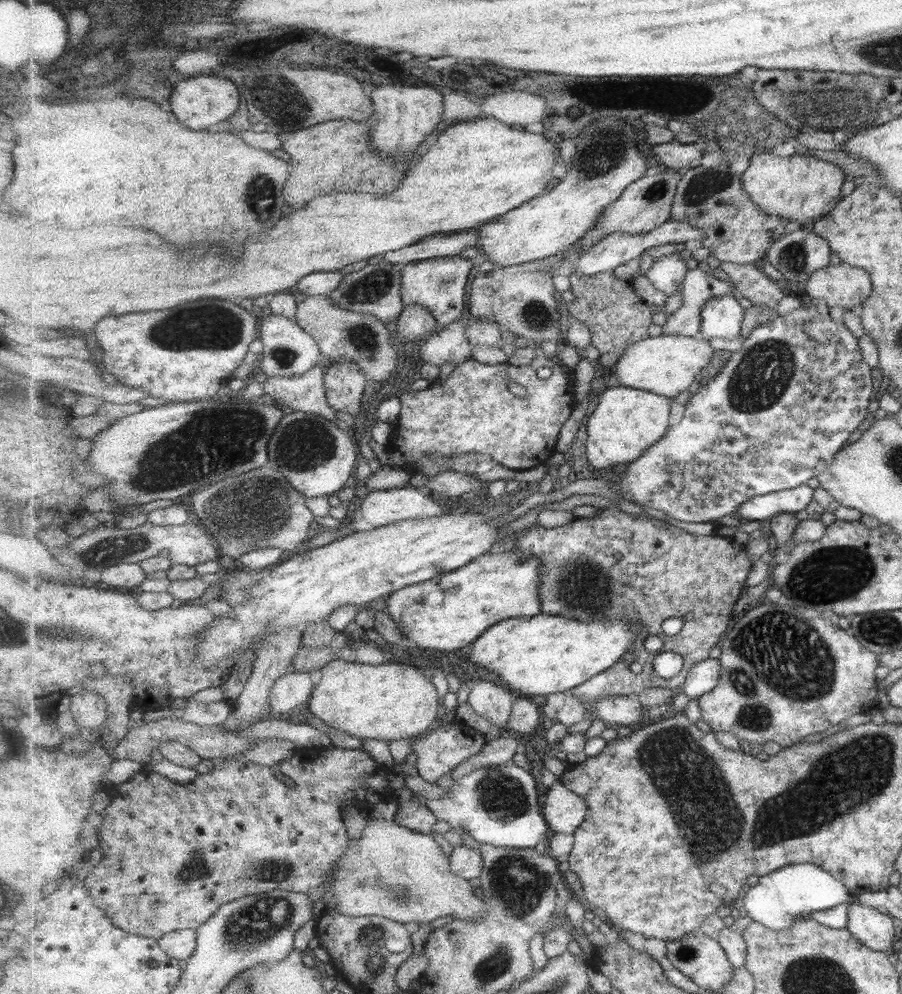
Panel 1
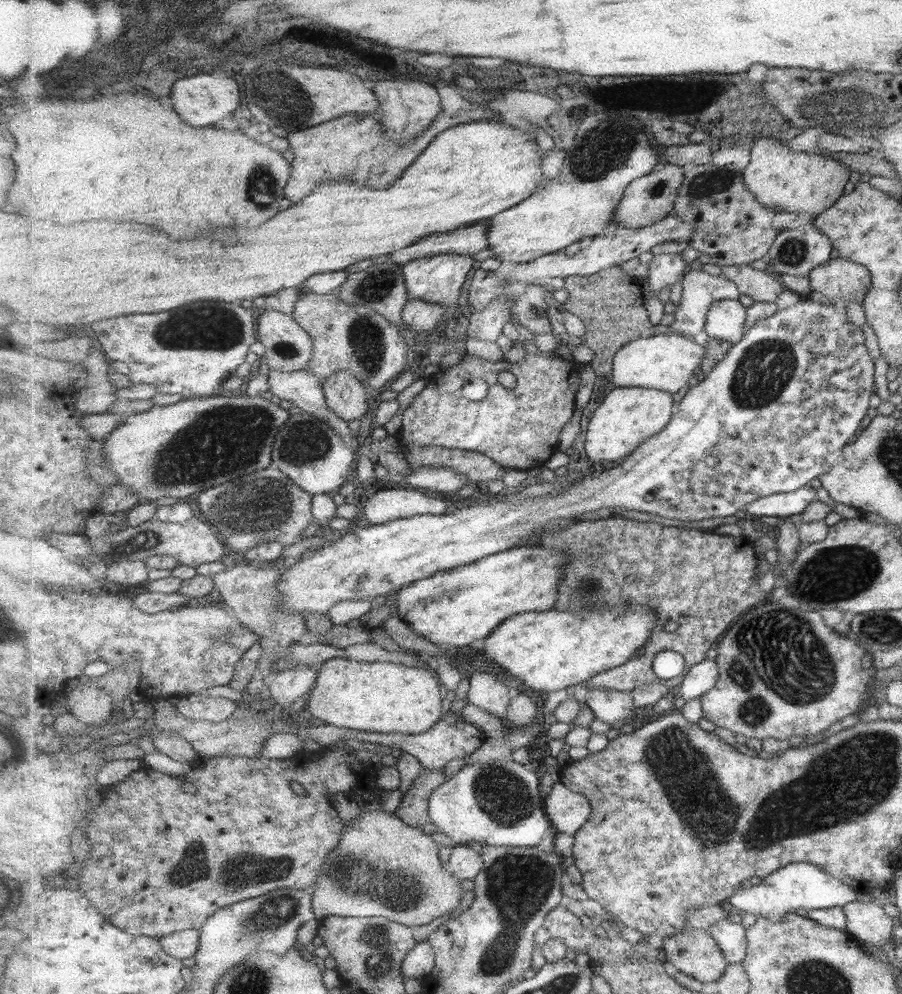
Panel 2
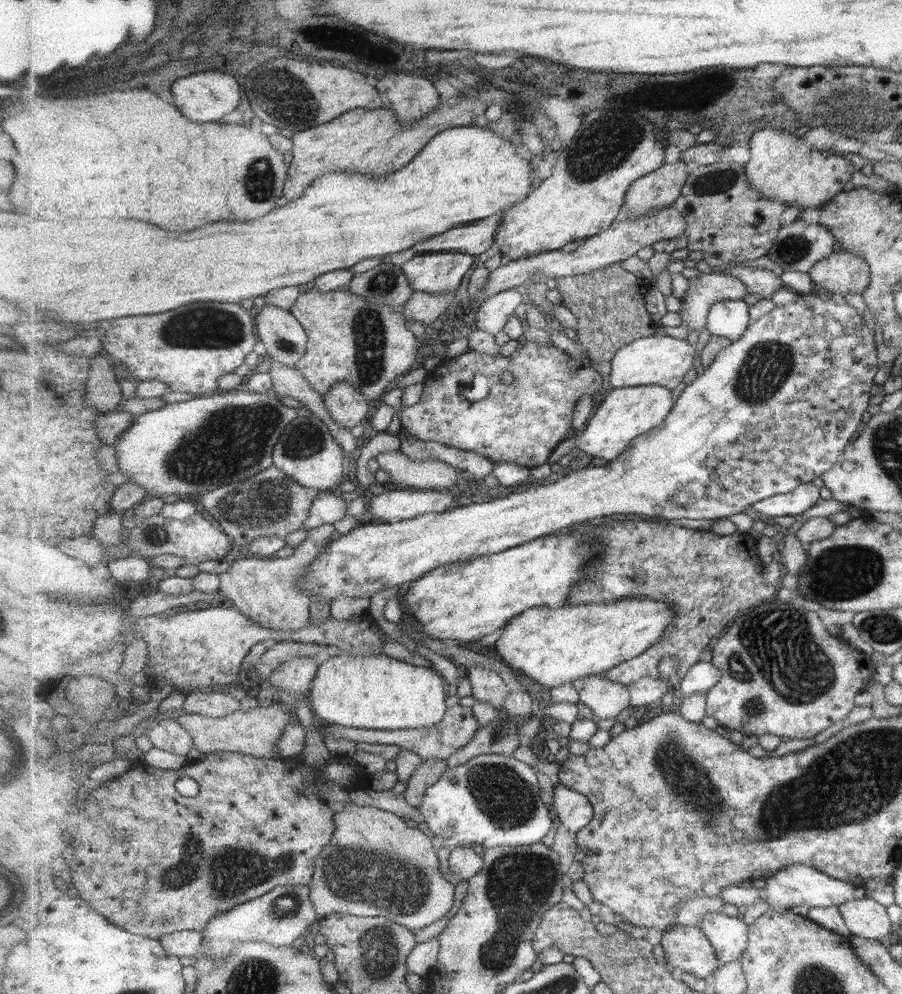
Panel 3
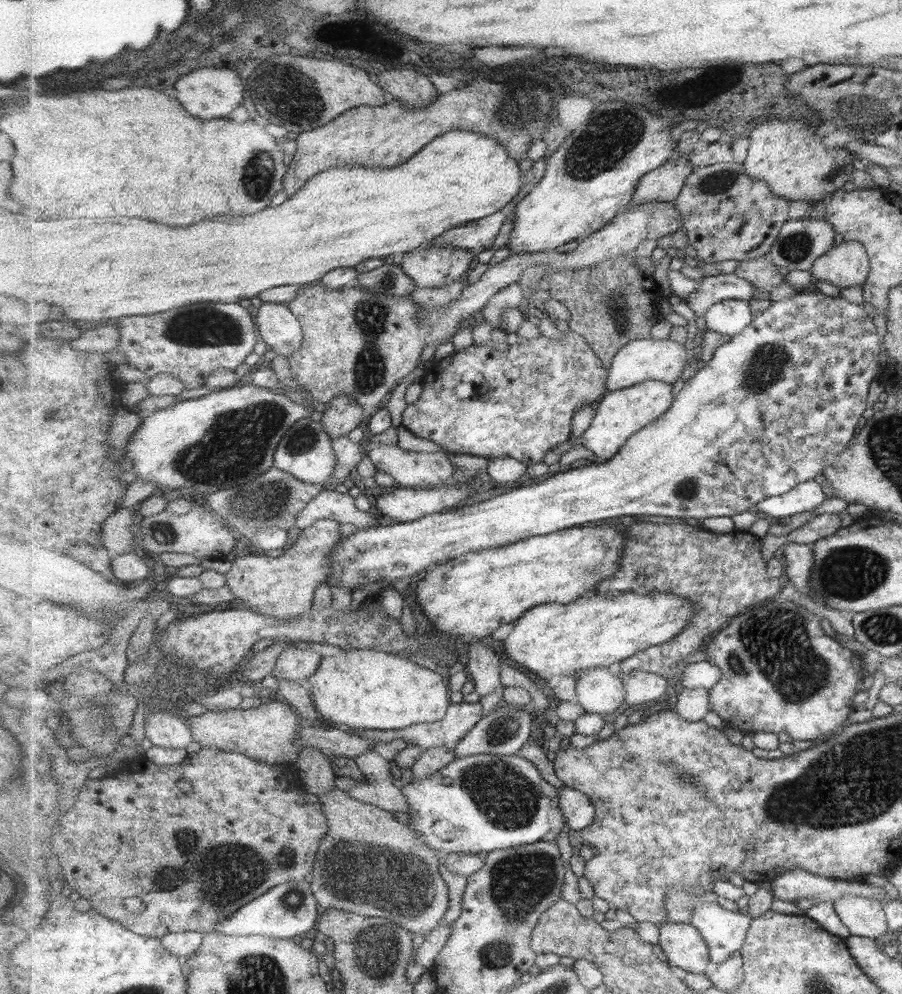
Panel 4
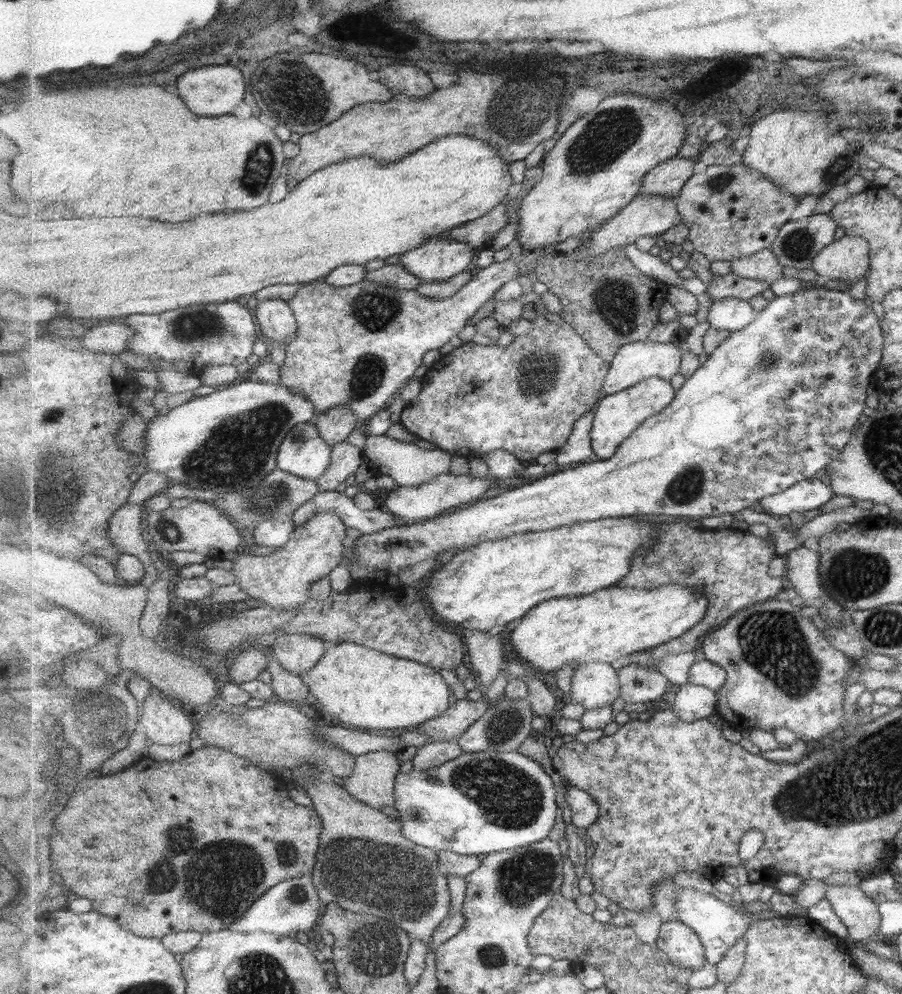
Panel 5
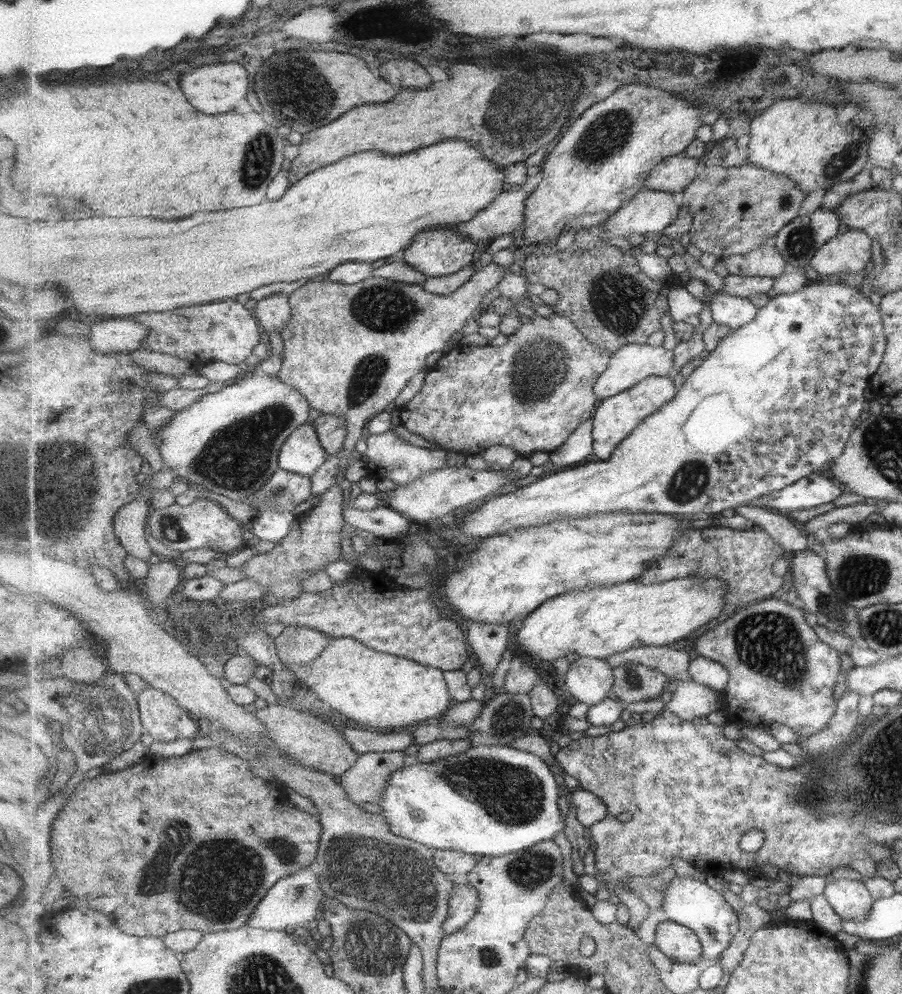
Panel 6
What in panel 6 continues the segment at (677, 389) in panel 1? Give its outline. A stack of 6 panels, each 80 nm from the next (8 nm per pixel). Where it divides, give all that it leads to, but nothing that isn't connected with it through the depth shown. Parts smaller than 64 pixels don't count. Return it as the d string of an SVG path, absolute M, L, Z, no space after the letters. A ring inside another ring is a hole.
M647 343L625 345L612 356L610 367L595 384L595 392L601 402L610 396L618 395L620 392L637 386L643 379L650 376L672 376L675 370L675 359L674 349L667 350L662 345L651 346Z

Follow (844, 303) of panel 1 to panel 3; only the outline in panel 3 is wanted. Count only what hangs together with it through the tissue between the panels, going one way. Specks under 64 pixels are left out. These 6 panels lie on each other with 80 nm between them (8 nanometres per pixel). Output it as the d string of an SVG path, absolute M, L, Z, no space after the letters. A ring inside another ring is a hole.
M839 250L819 261L810 271L815 289L821 287L832 296L861 294L870 284L869 266L861 257Z

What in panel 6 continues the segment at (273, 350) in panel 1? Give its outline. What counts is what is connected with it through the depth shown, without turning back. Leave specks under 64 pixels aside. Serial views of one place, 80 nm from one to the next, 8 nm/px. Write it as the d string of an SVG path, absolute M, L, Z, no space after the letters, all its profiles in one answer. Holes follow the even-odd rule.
M284 292L257 302L253 310L267 334L281 333L291 323L290 296L287 296Z

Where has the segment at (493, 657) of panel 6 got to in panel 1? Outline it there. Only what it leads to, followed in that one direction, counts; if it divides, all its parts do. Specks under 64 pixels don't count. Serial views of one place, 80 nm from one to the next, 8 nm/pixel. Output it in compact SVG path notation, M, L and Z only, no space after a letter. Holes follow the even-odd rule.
M485 681L471 684L469 705L476 714L500 727L501 730L507 729L515 702L510 688L506 686L496 686Z

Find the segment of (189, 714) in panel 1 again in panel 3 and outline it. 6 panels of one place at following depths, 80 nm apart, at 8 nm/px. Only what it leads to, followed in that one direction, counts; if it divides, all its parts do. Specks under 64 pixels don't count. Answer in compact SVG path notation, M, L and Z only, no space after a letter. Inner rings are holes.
M206 690L187 693L183 707L189 714L223 717L241 710L241 702L233 698L231 690L226 694L218 690Z

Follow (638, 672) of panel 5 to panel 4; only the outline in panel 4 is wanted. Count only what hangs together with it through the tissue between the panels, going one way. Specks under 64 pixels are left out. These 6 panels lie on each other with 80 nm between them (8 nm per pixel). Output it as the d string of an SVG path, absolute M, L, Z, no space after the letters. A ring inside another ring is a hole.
M641 670L622 678L622 681L627 690L625 696L627 707L656 701L672 688L672 681L666 677Z

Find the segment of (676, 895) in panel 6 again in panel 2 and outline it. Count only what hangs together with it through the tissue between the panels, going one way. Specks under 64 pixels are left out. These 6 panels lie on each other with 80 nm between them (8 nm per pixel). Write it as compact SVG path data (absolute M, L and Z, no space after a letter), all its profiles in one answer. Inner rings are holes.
M725 917L709 927L710 934L720 944L729 964L742 964L747 959L746 930L737 918Z

